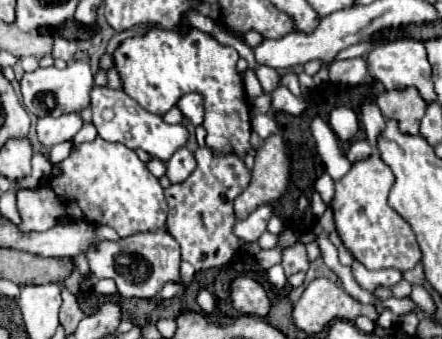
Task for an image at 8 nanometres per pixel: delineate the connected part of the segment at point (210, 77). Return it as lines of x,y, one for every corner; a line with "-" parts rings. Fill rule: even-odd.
188,29
188,31
148,31
142,37
132,37
122,41
122,45
114,53
114,65
116,71
120,73
122,79
122,89
138,101
140,107
154,115
164,115
170,111
176,101
184,93
200,93
204,97
206,105
206,117
204,117
204,129
206,129
206,147
216,153
216,155
238,155
246,157
248,153
254,155
256,147
250,143
250,107
248,107
248,97
244,91
242,77
236,69
238,53
230,45
218,43
212,35
202,33
198,29

